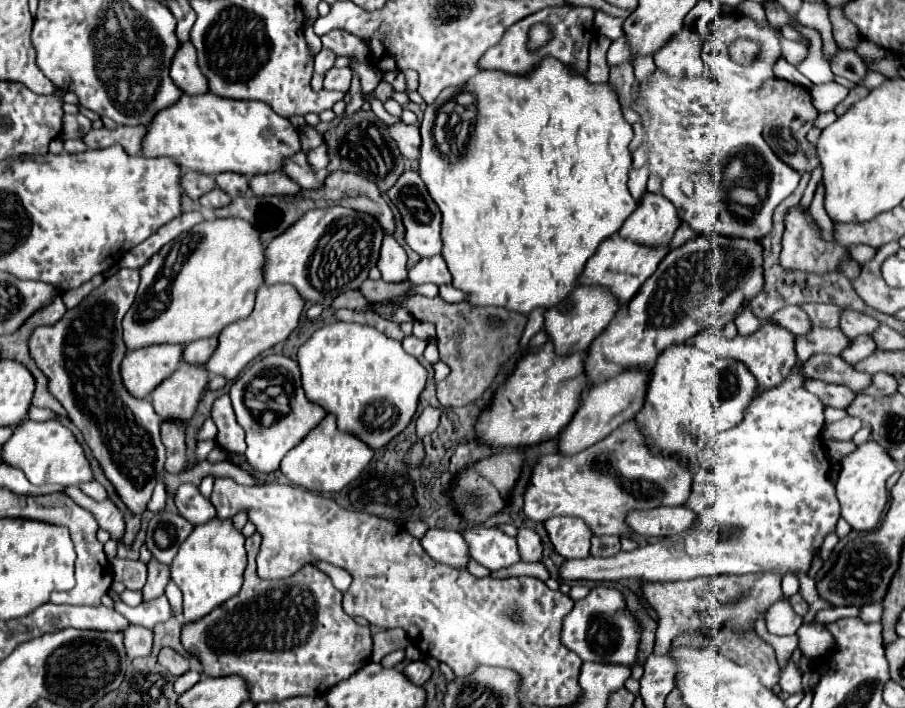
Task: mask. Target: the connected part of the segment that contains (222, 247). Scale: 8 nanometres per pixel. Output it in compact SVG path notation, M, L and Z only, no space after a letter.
M212 218L196 224L192 230L176 236L140 270L140 288L136 300L122 320L124 342L128 350L152 344L190 344L192 340L220 334L228 324L246 318L254 308L256 290L264 284L266 246L258 232L242 218Z

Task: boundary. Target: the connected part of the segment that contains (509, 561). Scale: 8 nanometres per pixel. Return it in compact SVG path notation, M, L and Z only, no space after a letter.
M478 524L462 528L460 534L468 544L470 556L488 570L500 570L520 562L516 540L498 528L486 528Z

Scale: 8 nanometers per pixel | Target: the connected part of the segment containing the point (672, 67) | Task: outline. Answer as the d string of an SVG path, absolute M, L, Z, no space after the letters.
M684 28L658 56L654 56L656 68L672 78L696 78L702 74L700 58L700 34Z

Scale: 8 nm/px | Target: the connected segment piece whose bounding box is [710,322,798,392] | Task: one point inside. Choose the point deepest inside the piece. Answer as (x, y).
(769, 354)

